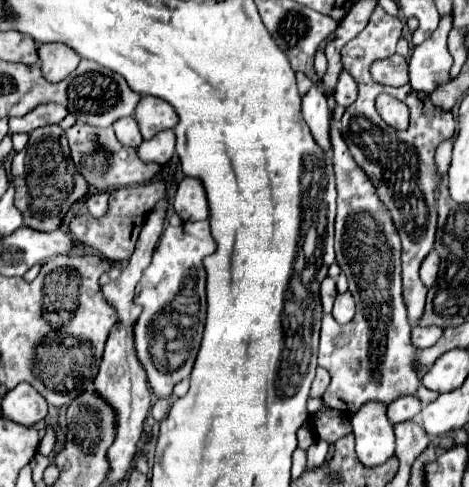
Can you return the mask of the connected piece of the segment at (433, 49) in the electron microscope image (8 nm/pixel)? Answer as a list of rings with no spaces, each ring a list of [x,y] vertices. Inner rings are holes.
[[[443,15],[439,27],[425,43],[417,45],[409,61],[411,87],[421,93],[433,93],[439,85],[449,81],[453,57],[447,51],[447,35],[453,27],[453,17]]]

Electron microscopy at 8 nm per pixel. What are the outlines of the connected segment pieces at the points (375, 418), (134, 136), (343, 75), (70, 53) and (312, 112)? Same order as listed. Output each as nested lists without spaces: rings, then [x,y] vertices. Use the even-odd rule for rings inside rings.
[[[365,403],[355,415],[351,415],[355,453],[365,467],[383,465],[393,457],[395,435],[385,411],[387,407],[383,403]]]
[[[133,117],[129,119],[119,119],[117,123],[113,123],[113,129],[115,129],[115,135],[117,139],[123,143],[123,145],[129,145],[129,147],[139,147],[143,137],[139,133],[139,125]]]
[[[347,71],[339,73],[339,81],[335,85],[335,99],[337,99],[337,105],[343,105],[343,107],[351,105],[353,99],[357,99],[357,83]]]
[[[47,43],[39,47],[39,61],[41,61],[43,77],[49,83],[59,83],[69,73],[75,71],[81,57],[73,49],[61,43]]]
[[[311,87],[303,95],[303,117],[323,151],[329,151],[329,107],[321,87]]]

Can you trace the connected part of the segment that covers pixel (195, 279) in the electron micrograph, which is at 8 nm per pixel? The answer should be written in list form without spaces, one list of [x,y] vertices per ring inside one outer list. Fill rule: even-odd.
[[[197,221],[197,223],[183,223],[181,227],[167,227],[157,243],[157,249],[153,253],[151,265],[145,269],[141,281],[135,289],[135,305],[141,305],[141,315],[135,321],[133,327],[133,339],[135,339],[135,353],[139,363],[143,365],[147,373],[147,381],[153,389],[153,393],[159,399],[169,399],[173,395],[173,387],[189,377],[201,333],[203,333],[203,315],[205,311],[205,269],[203,269],[203,257],[211,255],[215,251],[215,243],[209,231],[209,221]],[[175,319],[191,319],[191,327],[183,329],[183,333],[171,335],[171,329],[177,329],[173,323]],[[169,341],[169,345],[167,345]],[[161,345],[165,355],[161,355]]]

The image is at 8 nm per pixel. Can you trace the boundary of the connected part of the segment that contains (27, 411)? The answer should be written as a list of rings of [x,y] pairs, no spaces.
[[[19,383],[11,389],[3,397],[1,407],[3,417],[25,425],[35,425],[47,415],[47,401],[29,383]]]

